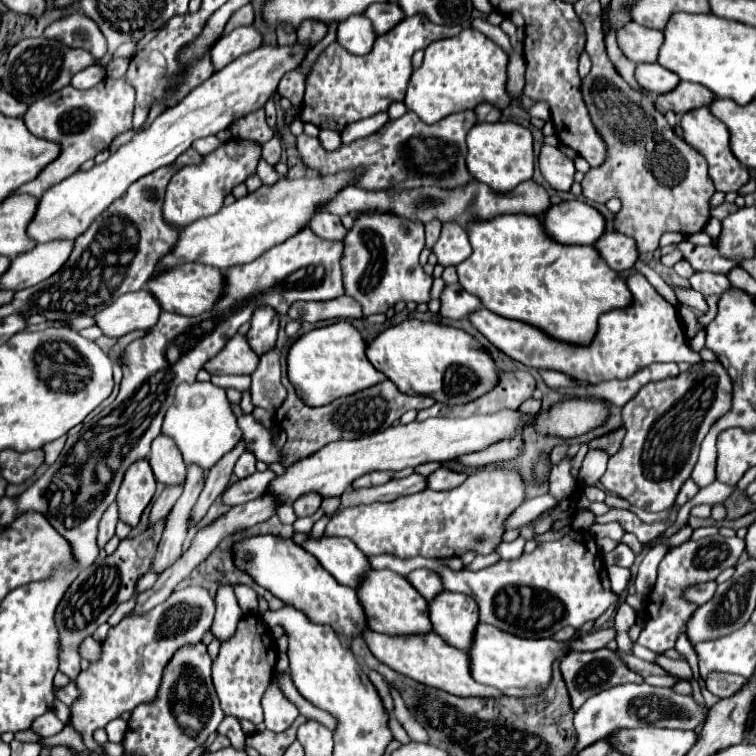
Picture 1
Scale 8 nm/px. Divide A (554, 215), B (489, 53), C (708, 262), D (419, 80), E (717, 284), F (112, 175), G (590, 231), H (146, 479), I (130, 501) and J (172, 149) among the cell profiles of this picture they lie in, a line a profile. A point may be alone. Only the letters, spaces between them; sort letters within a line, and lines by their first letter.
A G
B D
C
E
F J
H I

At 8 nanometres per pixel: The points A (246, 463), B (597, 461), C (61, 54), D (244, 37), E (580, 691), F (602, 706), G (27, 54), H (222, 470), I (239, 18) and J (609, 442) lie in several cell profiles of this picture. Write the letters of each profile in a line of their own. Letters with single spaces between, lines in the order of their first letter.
A
B
C G
D
E
F
H
I
J

